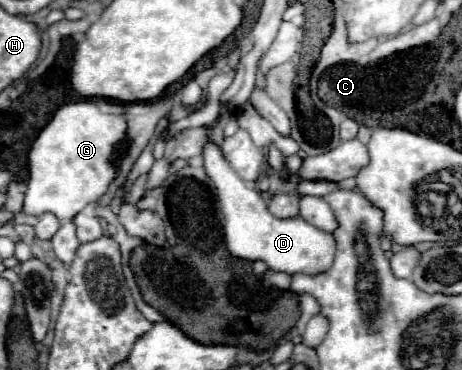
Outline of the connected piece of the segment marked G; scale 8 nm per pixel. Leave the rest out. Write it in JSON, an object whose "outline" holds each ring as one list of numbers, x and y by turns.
{"outline":[[81,100,61,106,27,154,29,180,23,212,31,216,51,212,61,220,71,220,87,204,95,204,117,174,117,168,109,164,109,156,115,144,125,140,125,130,127,122,121,114,105,114,93,102]]}

